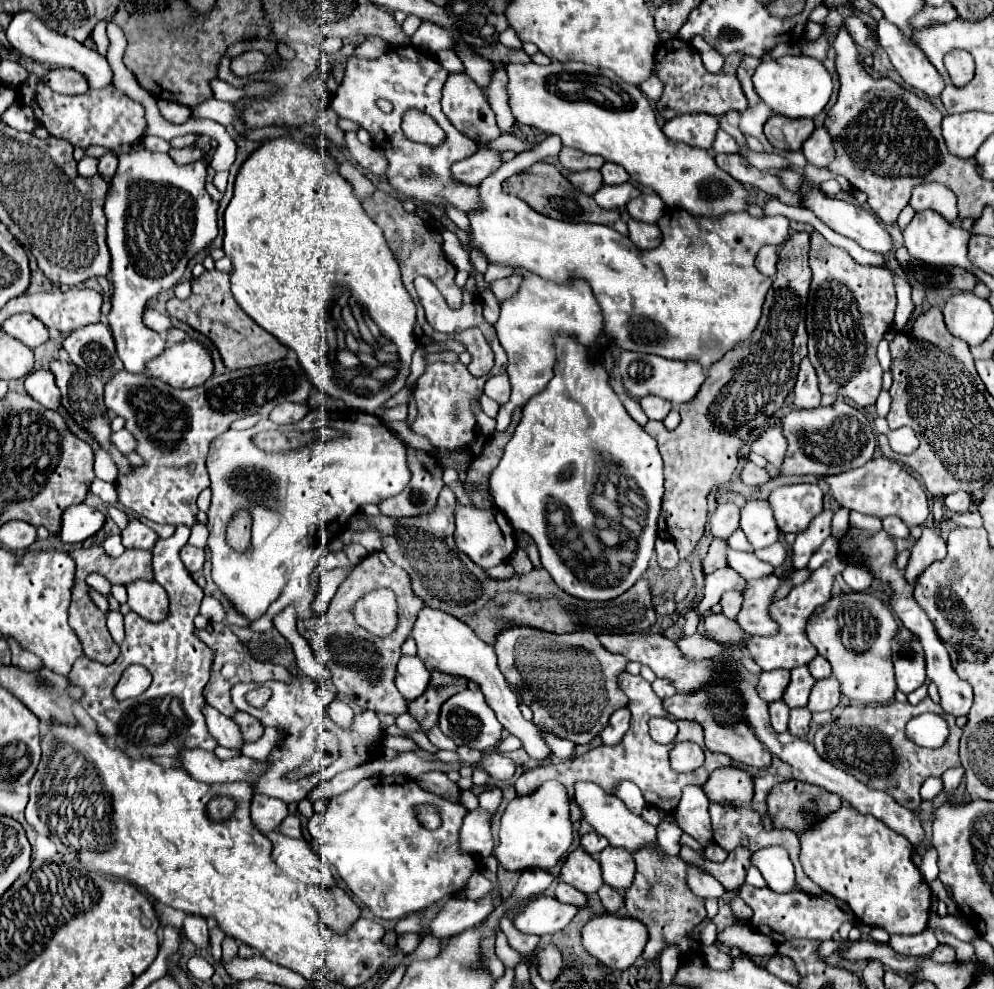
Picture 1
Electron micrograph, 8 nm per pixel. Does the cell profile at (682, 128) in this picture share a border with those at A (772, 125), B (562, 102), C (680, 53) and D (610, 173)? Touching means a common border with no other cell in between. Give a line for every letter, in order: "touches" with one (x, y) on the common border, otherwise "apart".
A: apart
B: touches (682, 142)
C: touches (693, 113)
D: apart

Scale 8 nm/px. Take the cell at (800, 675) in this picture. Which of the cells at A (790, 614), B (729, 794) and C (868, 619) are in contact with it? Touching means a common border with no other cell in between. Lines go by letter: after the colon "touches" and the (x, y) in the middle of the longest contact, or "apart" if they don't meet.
A: touches (798, 666)
B: apart
C: apart

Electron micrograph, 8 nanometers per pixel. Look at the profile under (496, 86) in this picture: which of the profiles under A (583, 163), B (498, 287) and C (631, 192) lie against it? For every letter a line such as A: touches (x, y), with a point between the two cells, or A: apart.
A: apart
B: apart
C: apart

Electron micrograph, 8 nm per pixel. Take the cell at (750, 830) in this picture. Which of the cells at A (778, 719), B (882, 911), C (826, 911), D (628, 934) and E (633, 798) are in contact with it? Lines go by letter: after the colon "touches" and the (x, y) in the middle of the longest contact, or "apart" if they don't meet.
A: apart
B: touches (802, 866)
C: touches (810, 894)
D: apart
E: apart

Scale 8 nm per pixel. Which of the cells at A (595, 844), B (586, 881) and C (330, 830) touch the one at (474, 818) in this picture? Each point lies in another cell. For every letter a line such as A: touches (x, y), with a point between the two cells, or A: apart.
A: apart
B: apart
C: touches (459, 840)

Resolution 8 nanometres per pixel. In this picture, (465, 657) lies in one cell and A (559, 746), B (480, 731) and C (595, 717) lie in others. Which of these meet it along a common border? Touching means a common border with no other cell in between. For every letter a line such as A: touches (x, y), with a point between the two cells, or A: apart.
A: touches (546, 743)
B: touches (491, 708)
C: touches (504, 674)

